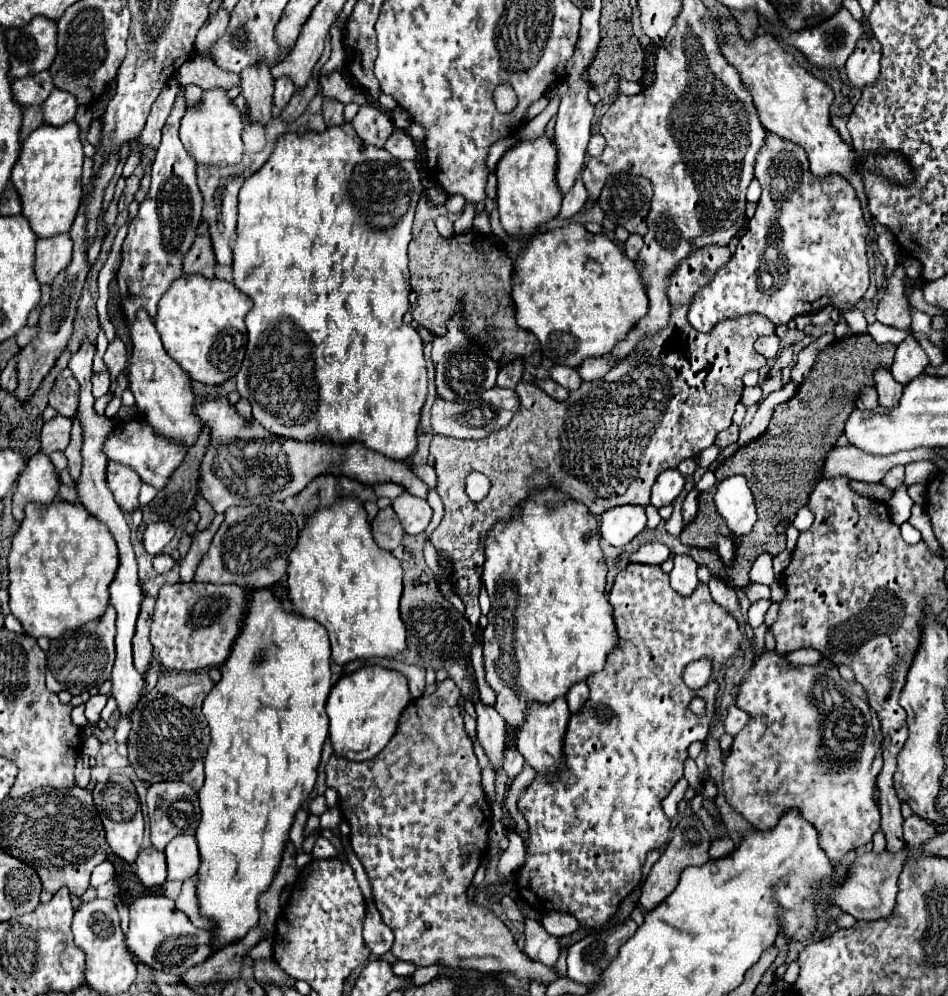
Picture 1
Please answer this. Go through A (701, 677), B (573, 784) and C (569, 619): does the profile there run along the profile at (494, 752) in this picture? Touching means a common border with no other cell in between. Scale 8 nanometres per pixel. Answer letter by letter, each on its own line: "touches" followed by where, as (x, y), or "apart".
A: apart
B: apart
C: touches (500, 716)

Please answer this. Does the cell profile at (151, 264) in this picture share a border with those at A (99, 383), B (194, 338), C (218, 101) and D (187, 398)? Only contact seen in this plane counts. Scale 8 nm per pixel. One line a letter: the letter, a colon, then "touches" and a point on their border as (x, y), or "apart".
A: apart
B: touches (163, 293)
C: touches (182, 142)
D: touches (146, 313)

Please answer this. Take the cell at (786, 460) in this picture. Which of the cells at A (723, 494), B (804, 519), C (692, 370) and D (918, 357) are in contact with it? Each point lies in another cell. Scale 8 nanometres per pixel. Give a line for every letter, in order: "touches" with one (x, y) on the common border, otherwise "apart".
A: touches (754, 503)
B: touches (798, 510)
C: apart
D: touches (893, 357)

